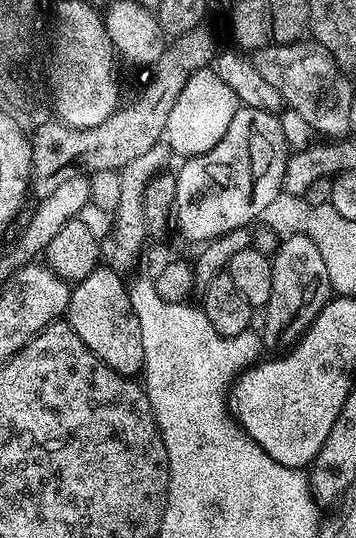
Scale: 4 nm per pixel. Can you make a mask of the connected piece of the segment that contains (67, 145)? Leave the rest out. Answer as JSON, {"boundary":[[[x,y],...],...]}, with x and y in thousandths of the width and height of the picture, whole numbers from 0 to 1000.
{"boundary":[[[570,45],[492,67],[461,99],[421,126],[427,143],[374,193],[329,199],[275,234],[261,238],[194,238],[177,227],[124,230],[87,247],[90,342],[104,366],[140,361],[180,333],[216,323],[309,320],[351,312],[376,294],[410,286],[435,268],[452,266],[469,238],[478,204],[489,199],[511,164],[551,132],[587,125],[612,95],[607,71]]]}

